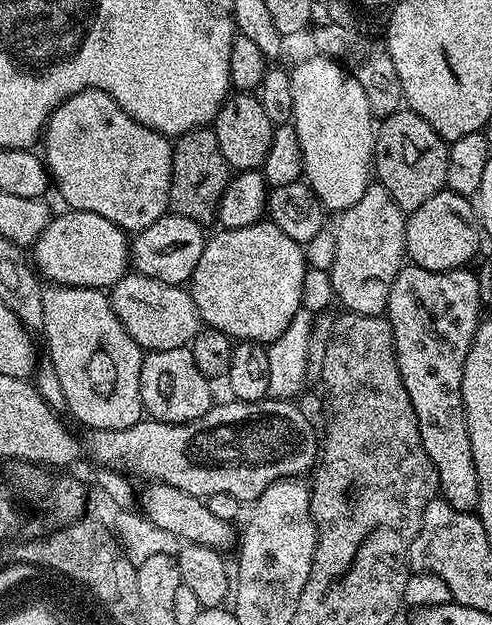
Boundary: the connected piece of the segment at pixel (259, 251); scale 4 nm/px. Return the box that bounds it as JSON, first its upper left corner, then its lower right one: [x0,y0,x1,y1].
[190,221,310,344]

